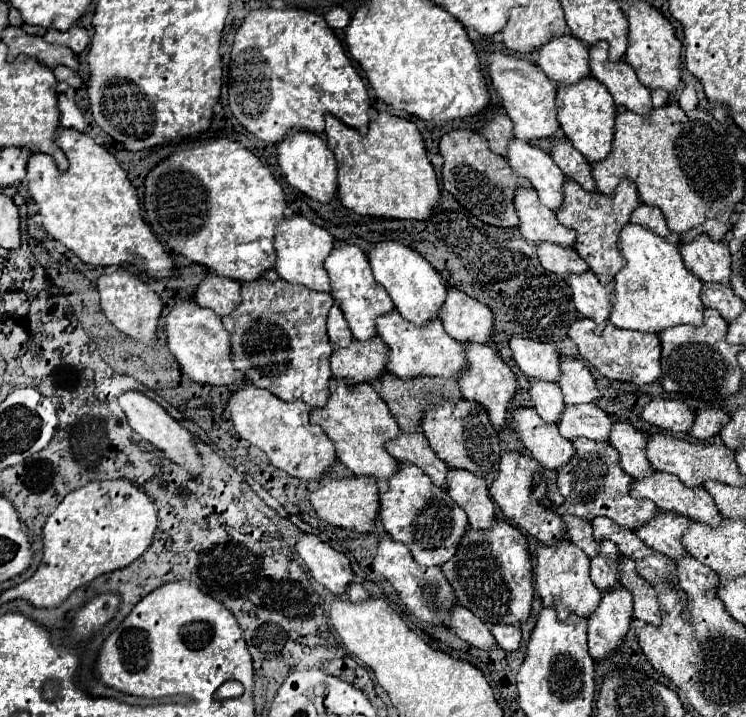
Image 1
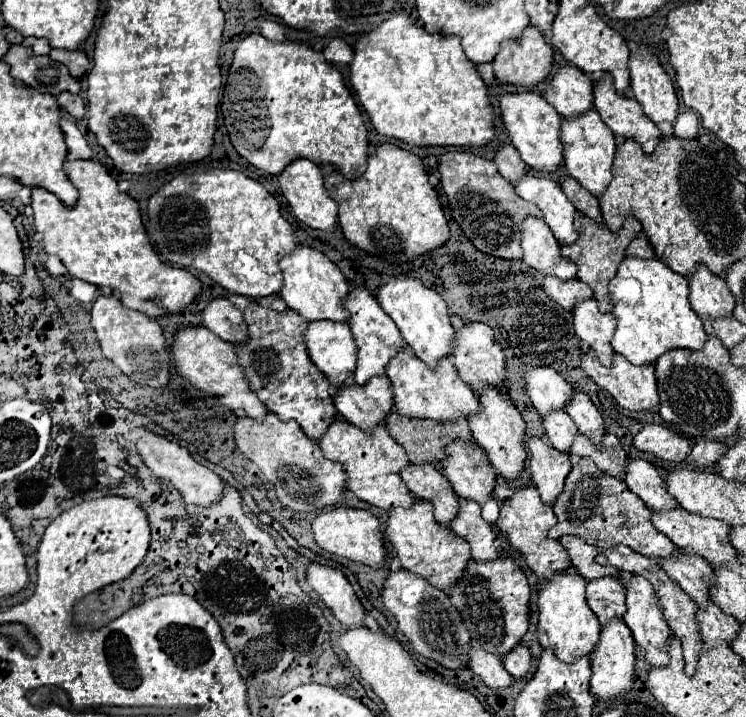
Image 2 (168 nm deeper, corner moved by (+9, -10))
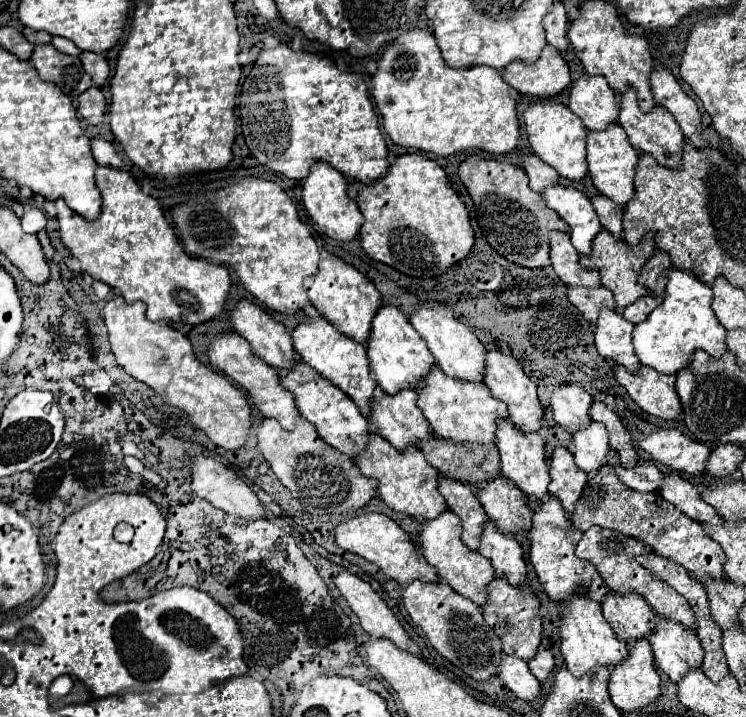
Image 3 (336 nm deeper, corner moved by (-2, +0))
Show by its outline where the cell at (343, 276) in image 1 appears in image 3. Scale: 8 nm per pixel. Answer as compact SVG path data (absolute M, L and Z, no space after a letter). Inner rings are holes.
M383 303L371 321L371 335L367 341L369 373L385 393L397 393L405 387L417 387L419 379L435 365L425 341L413 329L409 319L395 307Z

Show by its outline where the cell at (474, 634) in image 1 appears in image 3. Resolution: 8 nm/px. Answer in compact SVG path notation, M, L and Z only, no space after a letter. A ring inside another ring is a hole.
M501 653L501 665L499 665L499 679L521 699L525 701L533 701L541 687L539 681L535 679L535 675L529 673L527 661L519 659L519 657L511 657Z

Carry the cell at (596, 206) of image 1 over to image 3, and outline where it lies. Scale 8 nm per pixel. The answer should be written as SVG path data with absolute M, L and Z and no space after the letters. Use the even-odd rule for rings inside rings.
M601 229L597 233L597 237L593 239L591 255L581 255L581 263L585 267L593 267L601 273L601 283L607 289L611 289L611 293L615 295L617 307L623 309L629 303L635 303L639 297L643 297L643 293L647 293L647 289L643 289L643 285L637 283L637 277L639 277L639 269L641 269L643 261L651 255L651 249L655 249L655 241L653 241L651 233L647 233L639 245L629 245L623 239L615 239L607 229Z

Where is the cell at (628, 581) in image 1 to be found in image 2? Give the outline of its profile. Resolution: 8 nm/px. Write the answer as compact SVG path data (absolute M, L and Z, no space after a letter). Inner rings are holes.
M632 575L632 579L628 581L626 607L628 607L628 611L624 615L624 623L632 631L632 637L638 645L638 649L642 651L644 659L650 663L650 667L666 667L668 665L668 643L674 633L670 631L670 625L664 619L664 613L660 611L660 603L656 599L652 585L644 577Z

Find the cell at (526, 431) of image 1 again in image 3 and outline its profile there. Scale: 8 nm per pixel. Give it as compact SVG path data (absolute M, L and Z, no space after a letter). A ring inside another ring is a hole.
M565 447L553 449L549 473L551 473L549 493L561 501L561 505L567 513L571 513L583 487L585 487L585 483L587 483L587 473L583 473L573 463L573 457Z

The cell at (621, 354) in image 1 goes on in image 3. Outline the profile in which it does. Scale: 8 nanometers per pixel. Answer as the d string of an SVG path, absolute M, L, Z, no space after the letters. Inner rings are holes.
M615 365L615 379L627 389L629 397L647 413L661 419L675 419L681 415L681 403L675 391L675 375L663 375L647 365L631 373Z

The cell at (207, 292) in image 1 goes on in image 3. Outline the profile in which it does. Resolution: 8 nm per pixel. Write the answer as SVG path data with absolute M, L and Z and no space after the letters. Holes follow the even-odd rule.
M241 299L229 317L235 333L251 343L251 349L269 365L279 369L289 369L295 359L295 349L291 333L271 315L267 315L259 305Z

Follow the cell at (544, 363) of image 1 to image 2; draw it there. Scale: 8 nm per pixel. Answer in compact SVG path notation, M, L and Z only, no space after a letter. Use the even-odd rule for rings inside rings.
M536 367L526 373L528 397L544 417L556 409L564 409L572 399L572 385L552 367Z

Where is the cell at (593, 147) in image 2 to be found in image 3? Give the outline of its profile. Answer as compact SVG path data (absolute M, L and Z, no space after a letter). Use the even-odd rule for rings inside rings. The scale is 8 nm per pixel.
M619 123L607 125L603 131L587 131L587 165L593 185L599 193L613 199L617 205L625 205L633 195L633 175L639 153L631 147L625 129Z

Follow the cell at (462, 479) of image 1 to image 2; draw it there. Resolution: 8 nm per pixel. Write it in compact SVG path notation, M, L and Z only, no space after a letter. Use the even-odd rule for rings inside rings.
M460 499L460 513L452 521L452 531L466 539L472 549L472 559L476 561L492 561L498 559L500 553L494 547L496 533L492 527L482 519L480 515L480 505L474 501Z

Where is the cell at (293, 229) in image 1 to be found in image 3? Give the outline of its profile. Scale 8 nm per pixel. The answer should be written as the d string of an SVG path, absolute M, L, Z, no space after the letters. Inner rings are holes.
M323 253L317 273L305 277L303 285L313 307L317 307L317 311L323 313L341 333L353 337L359 343L367 341L371 319L381 305L381 295L363 273L359 273L353 265L345 263L341 257L333 253Z

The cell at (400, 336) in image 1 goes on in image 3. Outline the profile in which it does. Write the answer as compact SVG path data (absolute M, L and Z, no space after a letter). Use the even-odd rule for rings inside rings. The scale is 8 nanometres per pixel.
M431 367L427 377L421 379L423 387L417 391L417 405L427 417L431 431L445 439L467 441L467 443L489 443L495 441L495 419L507 417L507 405L491 397L485 383L479 381L457 381L445 375L439 367Z

